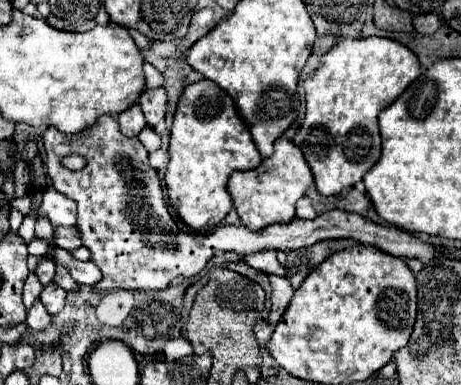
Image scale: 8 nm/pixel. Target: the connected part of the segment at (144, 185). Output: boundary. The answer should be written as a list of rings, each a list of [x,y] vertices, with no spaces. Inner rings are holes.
[[[102,115],[82,133],[66,135],[54,127],[42,135],[46,149],[46,169],[56,191],[74,199],[78,205],[76,229],[82,235],[82,245],[90,251],[92,263],[102,271],[102,279],[94,285],[96,291],[128,289],[148,291],[166,289],[176,277],[194,277],[218,251],[234,251],[240,257],[260,251],[292,251],[314,245],[322,239],[356,239],[362,245],[374,245],[394,257],[416,257],[430,261],[440,255],[434,245],[422,243],[418,237],[396,229],[372,223],[358,213],[332,209],[320,213],[316,219],[294,219],[290,223],[274,223],[262,231],[250,231],[240,225],[222,225],[214,233],[190,235],[176,227],[168,213],[162,183],[154,167],[148,163],[148,151],[138,137],[120,133],[118,121],[112,115]],[[80,155],[86,159],[84,169],[68,171],[62,159]]]

